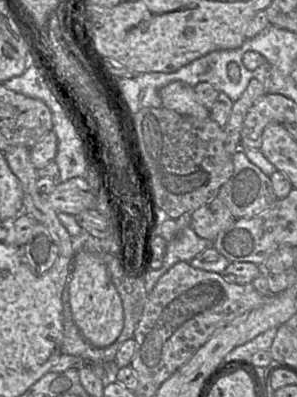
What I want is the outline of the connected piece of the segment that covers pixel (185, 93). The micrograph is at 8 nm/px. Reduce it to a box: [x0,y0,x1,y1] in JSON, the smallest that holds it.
[160,81,210,120]

